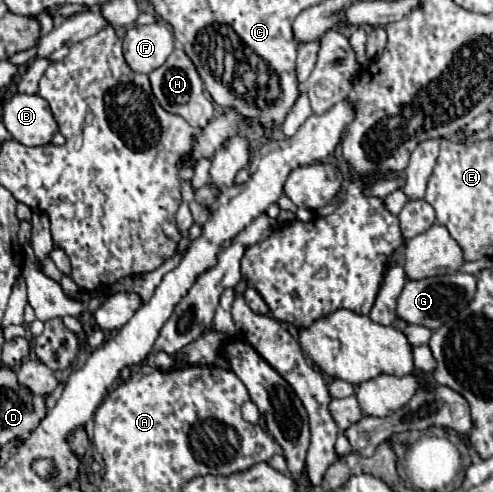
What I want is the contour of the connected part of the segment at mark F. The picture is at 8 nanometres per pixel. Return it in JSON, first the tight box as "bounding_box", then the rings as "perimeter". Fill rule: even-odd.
{"bounding_box":[124,23,174,73],"perimeter":[[[166,23],[128,29],[124,37],[124,59],[136,73],[150,73],[164,65],[174,49],[174,35]]]}

